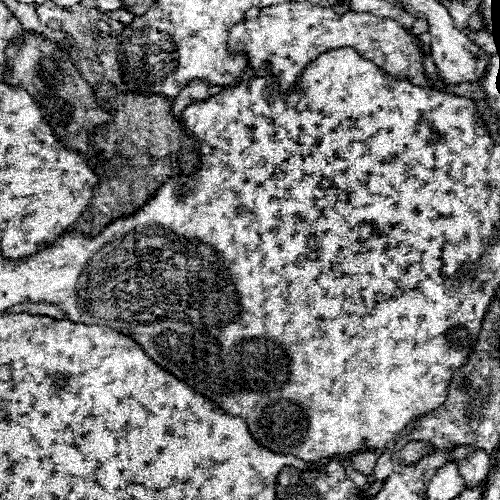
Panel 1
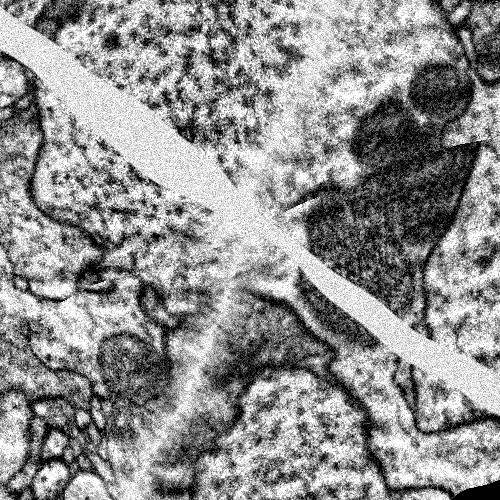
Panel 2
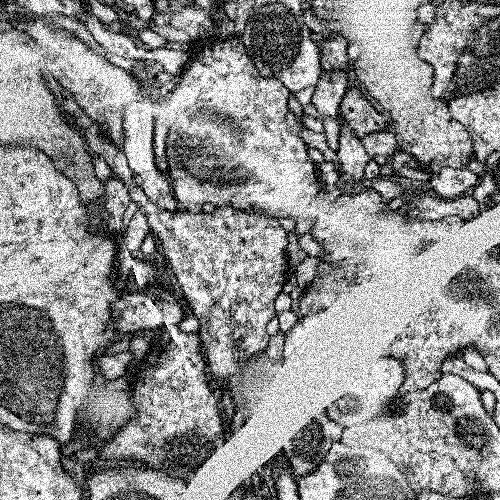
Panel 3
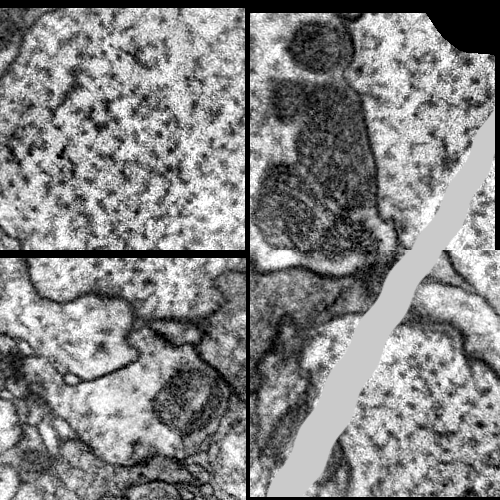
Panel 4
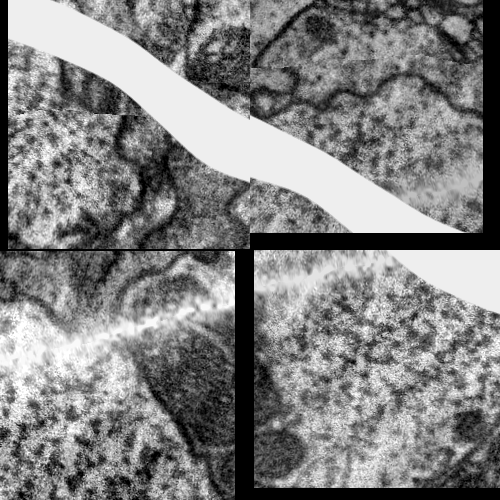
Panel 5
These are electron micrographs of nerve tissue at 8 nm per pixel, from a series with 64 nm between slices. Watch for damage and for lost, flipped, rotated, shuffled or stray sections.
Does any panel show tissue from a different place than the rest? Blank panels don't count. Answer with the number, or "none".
3

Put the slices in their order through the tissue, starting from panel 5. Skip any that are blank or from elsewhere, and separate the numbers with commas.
5, 4, 2, 1

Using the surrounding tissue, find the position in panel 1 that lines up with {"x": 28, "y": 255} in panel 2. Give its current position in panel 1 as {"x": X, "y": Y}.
{"x": 279, "y": 28}

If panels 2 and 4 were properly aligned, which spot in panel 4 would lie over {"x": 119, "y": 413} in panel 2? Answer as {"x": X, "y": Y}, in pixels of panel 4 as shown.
{"x": 205, "y": 449}

